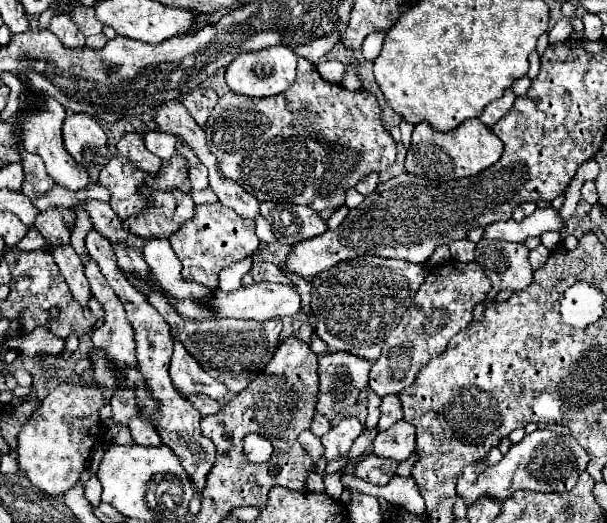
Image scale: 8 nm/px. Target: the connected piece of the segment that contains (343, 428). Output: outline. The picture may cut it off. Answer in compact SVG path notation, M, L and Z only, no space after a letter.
M348 416L338 426L330 428L320 438L322 444L324 444L326 462L332 462L332 460L338 460L338 458L346 456L350 446L352 446L352 442L362 434L362 430L364 430L364 426L354 416Z

